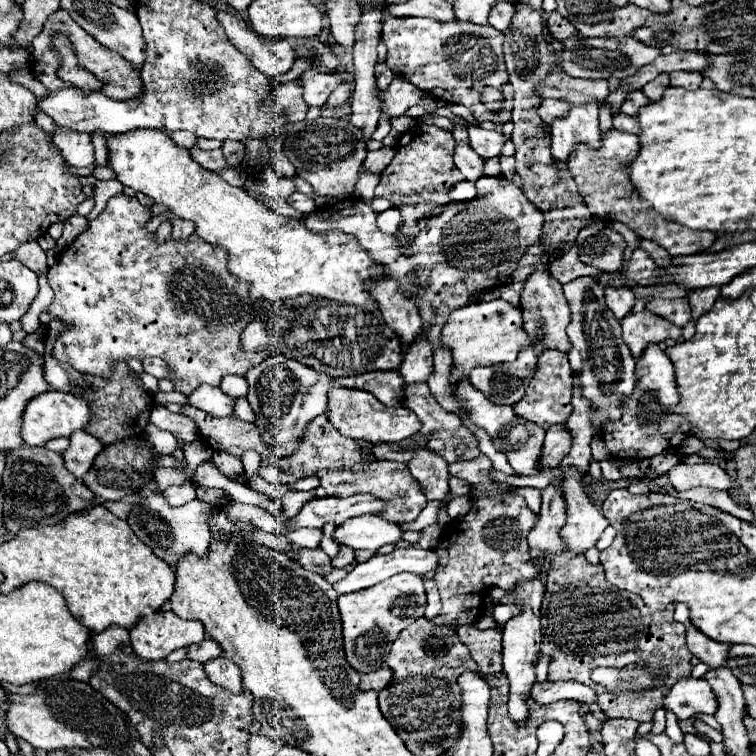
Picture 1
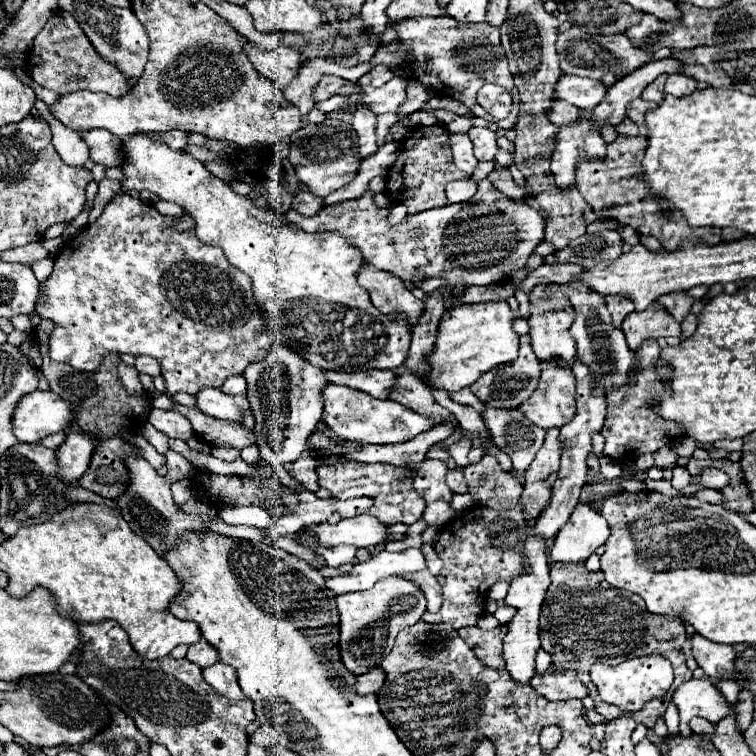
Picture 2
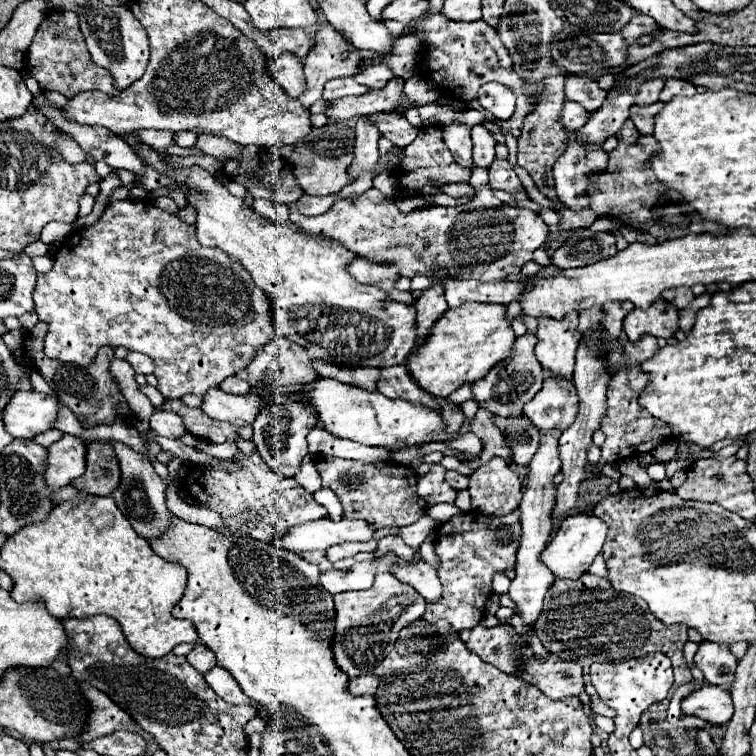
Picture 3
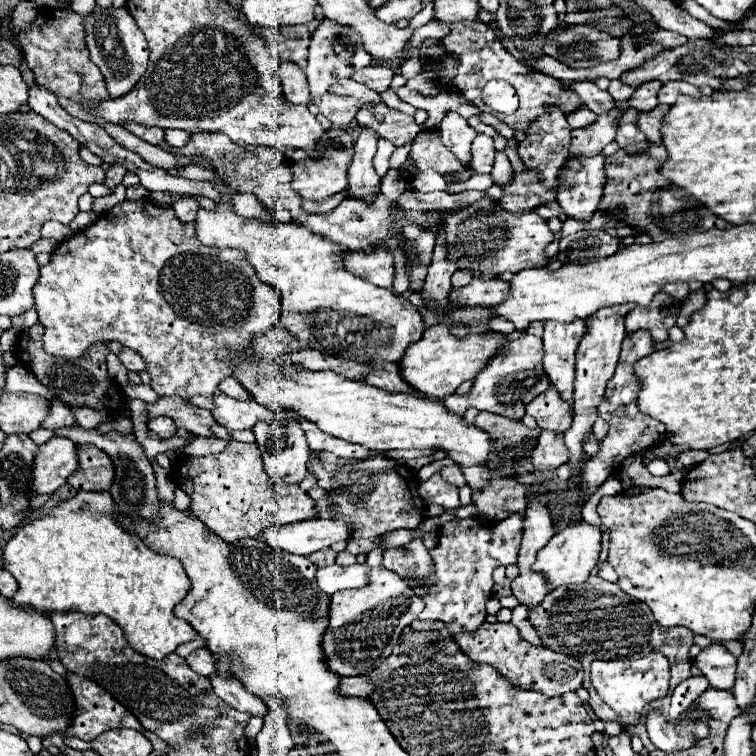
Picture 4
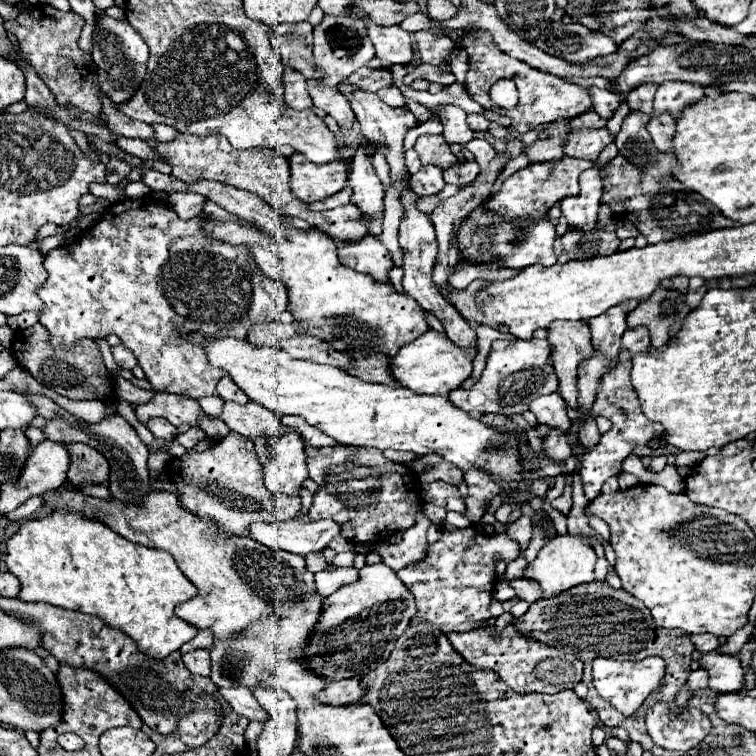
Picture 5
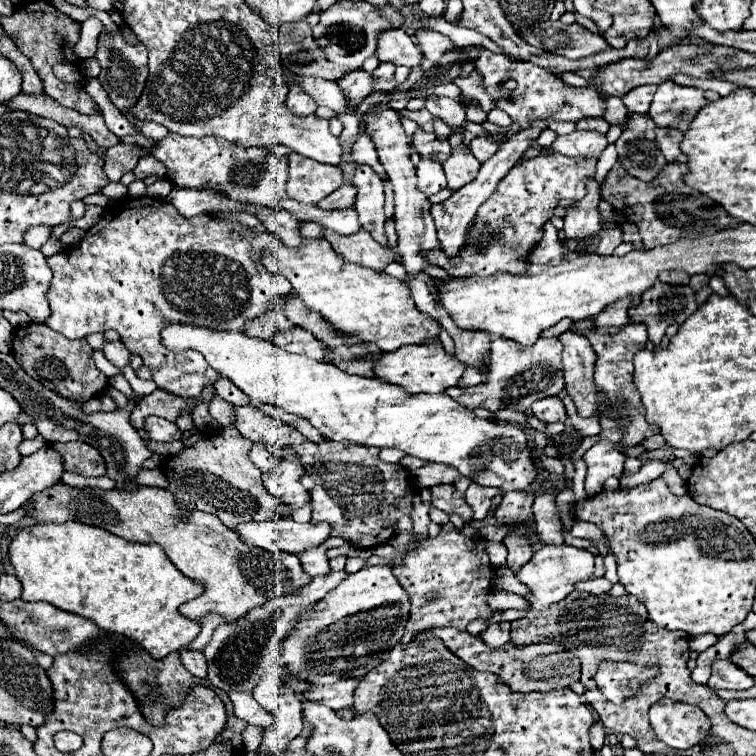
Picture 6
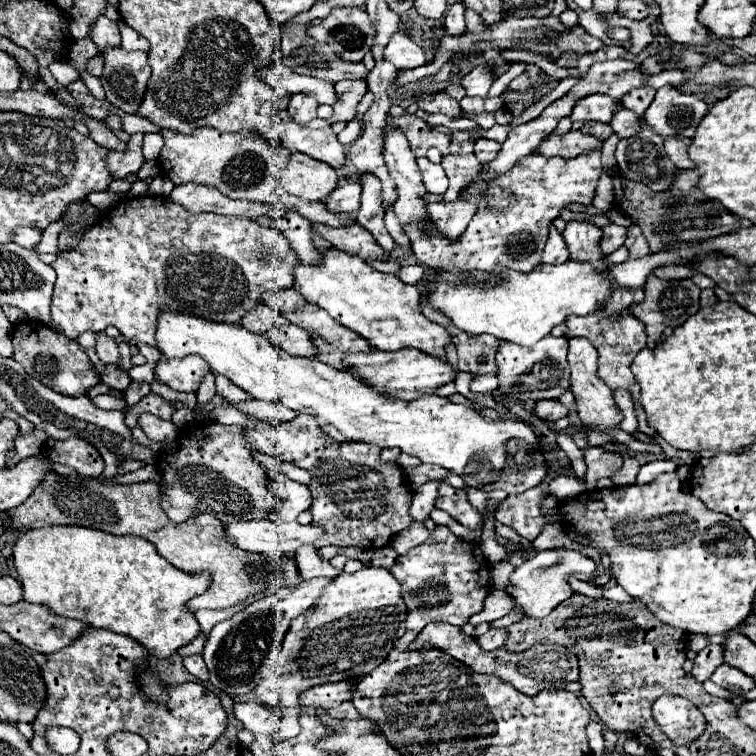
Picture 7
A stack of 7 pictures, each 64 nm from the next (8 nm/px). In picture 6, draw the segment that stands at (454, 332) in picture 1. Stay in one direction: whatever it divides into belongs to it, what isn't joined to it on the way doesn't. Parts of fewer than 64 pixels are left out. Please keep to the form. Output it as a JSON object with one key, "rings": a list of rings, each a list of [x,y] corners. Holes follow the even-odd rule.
{"rings":[[[428,342],[428,344],[420,344],[420,346],[404,346],[398,348],[396,352],[390,354],[382,354],[376,362],[374,362],[374,376],[382,382],[388,384],[396,384],[400,388],[404,388],[408,394],[440,394],[444,392],[448,386],[456,386],[458,380],[462,378],[464,372],[464,364],[458,362],[454,356],[450,358],[440,342]]]}

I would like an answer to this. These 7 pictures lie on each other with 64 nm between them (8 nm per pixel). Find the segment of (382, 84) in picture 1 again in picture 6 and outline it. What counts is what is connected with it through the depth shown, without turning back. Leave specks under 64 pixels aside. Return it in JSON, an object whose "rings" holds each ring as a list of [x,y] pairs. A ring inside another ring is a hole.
{"rings":[[[356,70],[352,74],[346,74],[342,80],[338,80],[338,86],[344,92],[346,106],[350,110],[354,110],[352,104],[360,104],[372,92],[374,78],[372,78],[372,74],[364,72],[364,70]]]}

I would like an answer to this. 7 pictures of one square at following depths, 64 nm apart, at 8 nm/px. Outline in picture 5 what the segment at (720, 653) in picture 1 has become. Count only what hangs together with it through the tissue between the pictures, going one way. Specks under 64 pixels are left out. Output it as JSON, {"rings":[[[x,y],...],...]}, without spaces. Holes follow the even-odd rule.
{"rings":[[[718,652],[702,654],[702,668],[710,674],[708,686],[720,694],[738,692],[744,688],[744,670],[740,668],[740,660],[734,656],[724,656]]]}

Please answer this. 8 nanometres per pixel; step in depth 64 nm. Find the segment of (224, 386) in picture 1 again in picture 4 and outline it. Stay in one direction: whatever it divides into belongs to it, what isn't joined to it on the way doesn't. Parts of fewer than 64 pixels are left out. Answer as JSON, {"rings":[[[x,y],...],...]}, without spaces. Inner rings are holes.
{"rings":[[[230,376],[230,378],[224,378],[220,384],[218,384],[218,392],[226,394],[226,396],[232,396],[236,400],[248,400],[248,392],[244,386],[240,386],[240,382]]]}

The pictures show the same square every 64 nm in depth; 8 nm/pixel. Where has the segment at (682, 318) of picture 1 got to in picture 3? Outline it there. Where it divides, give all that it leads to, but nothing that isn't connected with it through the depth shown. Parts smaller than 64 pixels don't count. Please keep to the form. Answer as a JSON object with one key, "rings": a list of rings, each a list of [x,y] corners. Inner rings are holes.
{"rings":[[[672,288],[672,290],[664,292],[664,300],[674,304],[678,310],[682,310],[684,306],[688,306],[694,300],[694,294],[690,288]]]}

